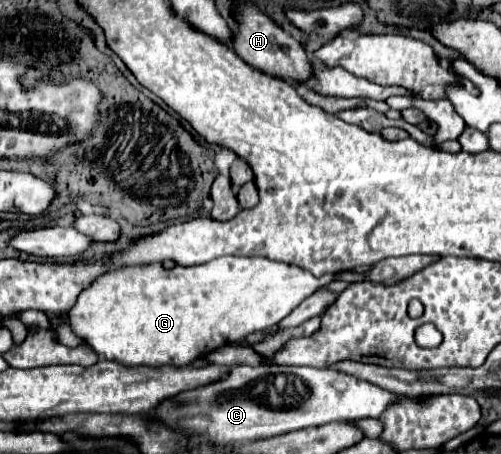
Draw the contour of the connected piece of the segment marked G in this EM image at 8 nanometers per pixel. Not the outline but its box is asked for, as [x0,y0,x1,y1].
[68,257,336,367]

